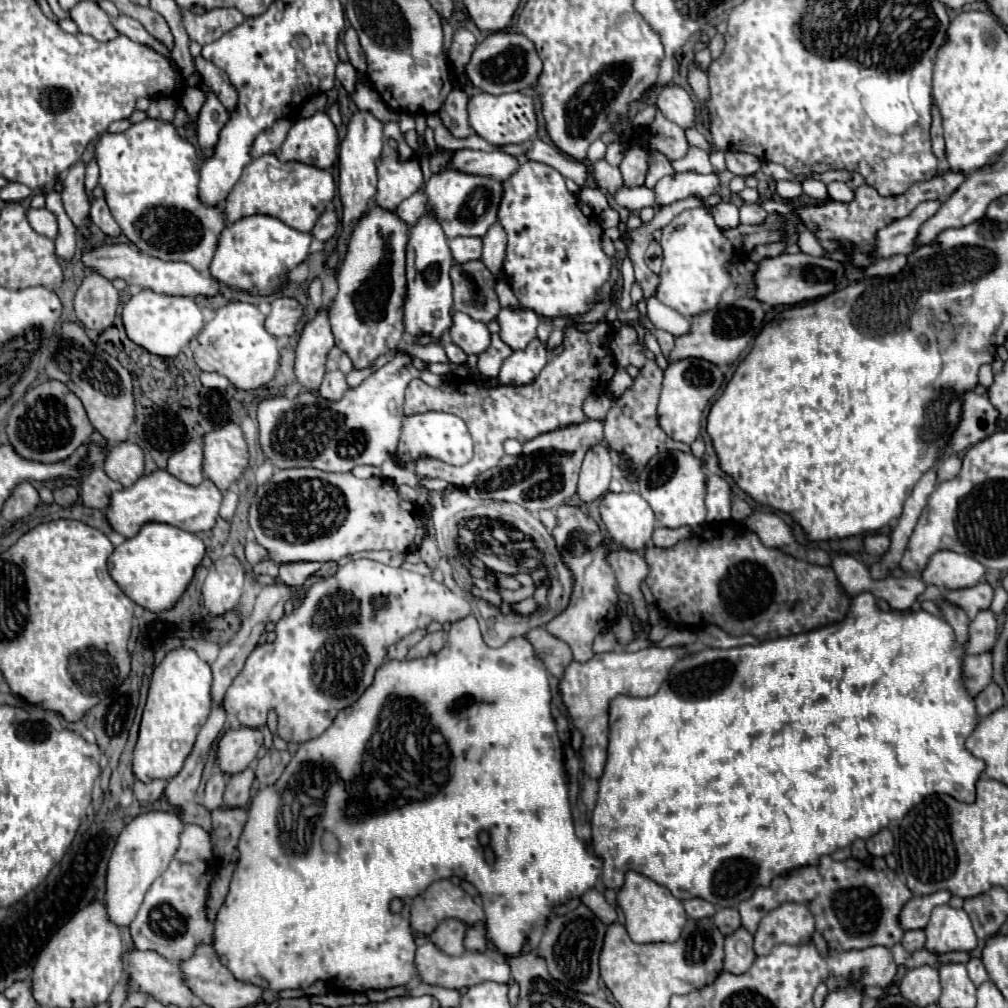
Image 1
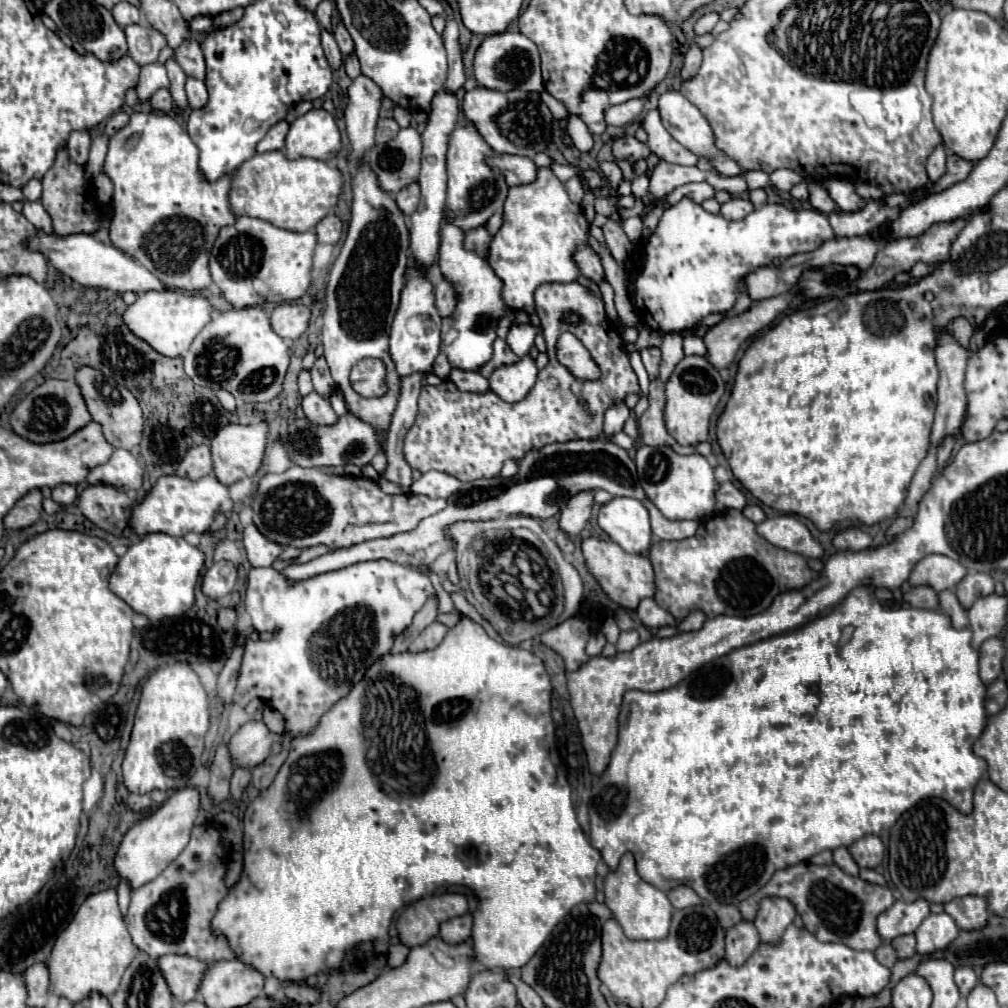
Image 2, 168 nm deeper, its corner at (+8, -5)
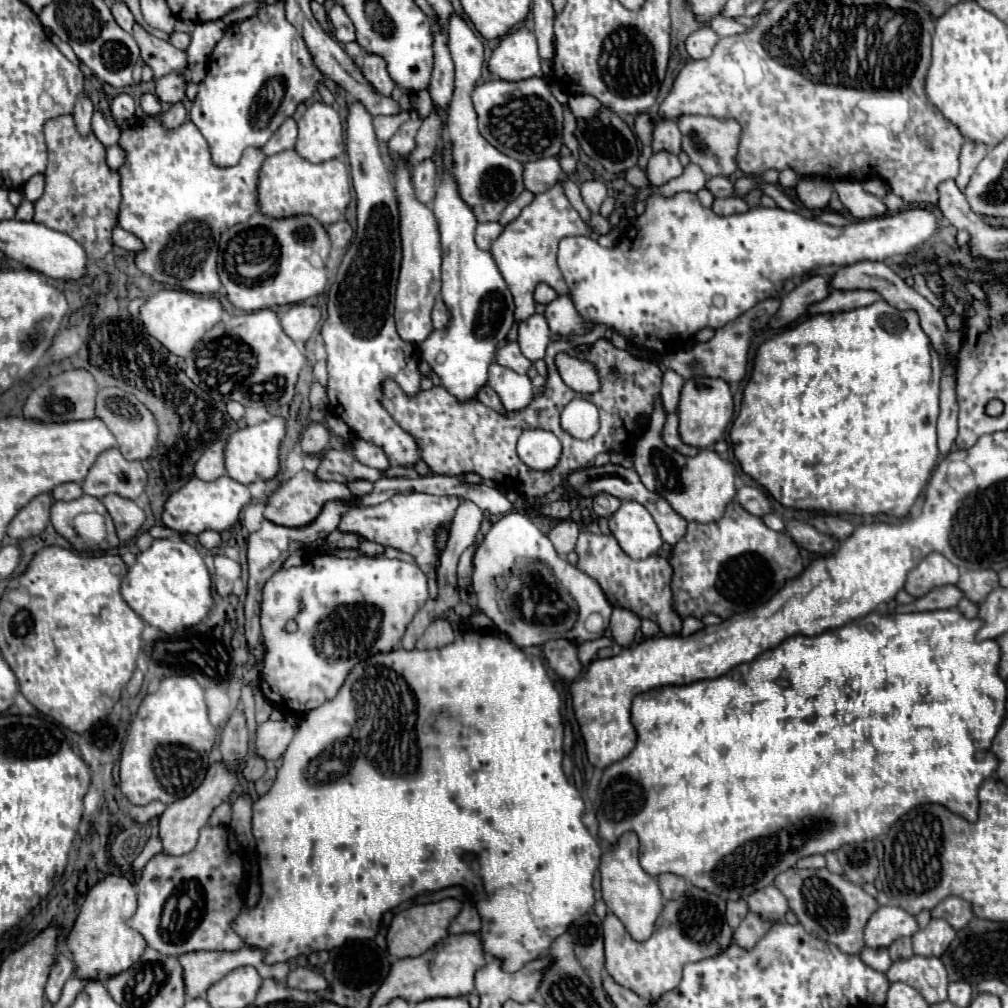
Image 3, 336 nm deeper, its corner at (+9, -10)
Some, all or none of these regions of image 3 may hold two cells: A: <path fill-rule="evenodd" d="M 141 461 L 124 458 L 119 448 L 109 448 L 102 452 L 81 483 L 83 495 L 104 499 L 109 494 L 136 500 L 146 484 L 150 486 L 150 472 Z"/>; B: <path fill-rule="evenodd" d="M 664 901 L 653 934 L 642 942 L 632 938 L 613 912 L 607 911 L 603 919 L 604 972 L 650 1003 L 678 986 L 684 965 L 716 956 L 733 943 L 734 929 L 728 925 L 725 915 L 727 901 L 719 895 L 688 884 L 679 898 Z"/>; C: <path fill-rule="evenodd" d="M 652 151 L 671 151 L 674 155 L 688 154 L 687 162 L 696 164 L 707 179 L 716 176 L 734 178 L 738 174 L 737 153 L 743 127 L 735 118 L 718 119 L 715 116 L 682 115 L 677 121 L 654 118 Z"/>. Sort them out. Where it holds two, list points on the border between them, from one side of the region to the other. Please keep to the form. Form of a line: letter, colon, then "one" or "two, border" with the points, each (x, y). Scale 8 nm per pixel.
A: one
B: one
C: two, border (677, 121), (676, 123), (681, 134), (680, 146), (682, 153)

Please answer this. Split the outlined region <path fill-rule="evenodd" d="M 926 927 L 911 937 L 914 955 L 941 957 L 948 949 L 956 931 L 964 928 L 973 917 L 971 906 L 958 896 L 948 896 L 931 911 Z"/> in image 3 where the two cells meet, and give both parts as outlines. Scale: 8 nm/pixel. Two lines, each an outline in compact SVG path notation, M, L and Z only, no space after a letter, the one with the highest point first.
M948 896L931 911L931 918L944 919L954 931L961 930L973 917L971 906L958 896Z
M931 918L926 927L918 929L911 937L914 955L941 957L954 937L956 931L946 920Z

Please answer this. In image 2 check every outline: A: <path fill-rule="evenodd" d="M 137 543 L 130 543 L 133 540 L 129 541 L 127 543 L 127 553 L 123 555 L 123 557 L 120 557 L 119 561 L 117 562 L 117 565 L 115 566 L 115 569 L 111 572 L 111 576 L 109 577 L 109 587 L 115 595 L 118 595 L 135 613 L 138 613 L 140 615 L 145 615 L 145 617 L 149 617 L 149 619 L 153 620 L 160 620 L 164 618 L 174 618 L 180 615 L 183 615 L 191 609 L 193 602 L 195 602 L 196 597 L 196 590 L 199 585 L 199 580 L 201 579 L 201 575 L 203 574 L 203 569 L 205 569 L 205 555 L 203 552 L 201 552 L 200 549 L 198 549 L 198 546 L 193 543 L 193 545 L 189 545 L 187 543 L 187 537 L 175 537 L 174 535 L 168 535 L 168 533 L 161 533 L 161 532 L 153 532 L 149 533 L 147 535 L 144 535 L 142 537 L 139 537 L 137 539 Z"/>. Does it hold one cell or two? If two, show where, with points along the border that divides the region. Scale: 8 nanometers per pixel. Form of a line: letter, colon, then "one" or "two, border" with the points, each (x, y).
A: one

